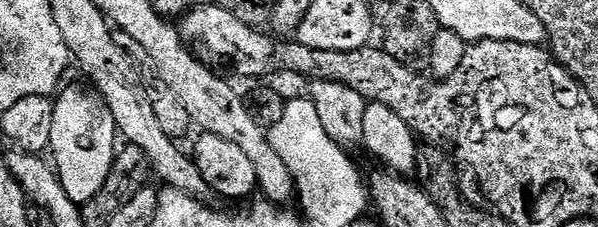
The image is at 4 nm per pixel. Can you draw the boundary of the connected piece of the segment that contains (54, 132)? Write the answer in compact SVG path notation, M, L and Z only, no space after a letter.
M88 85L66 87L55 96L52 104L54 125L50 129L51 162L70 201L87 205L98 193L98 189L106 185L106 177L110 177L112 162L118 150L118 132L114 117L99 91Z

